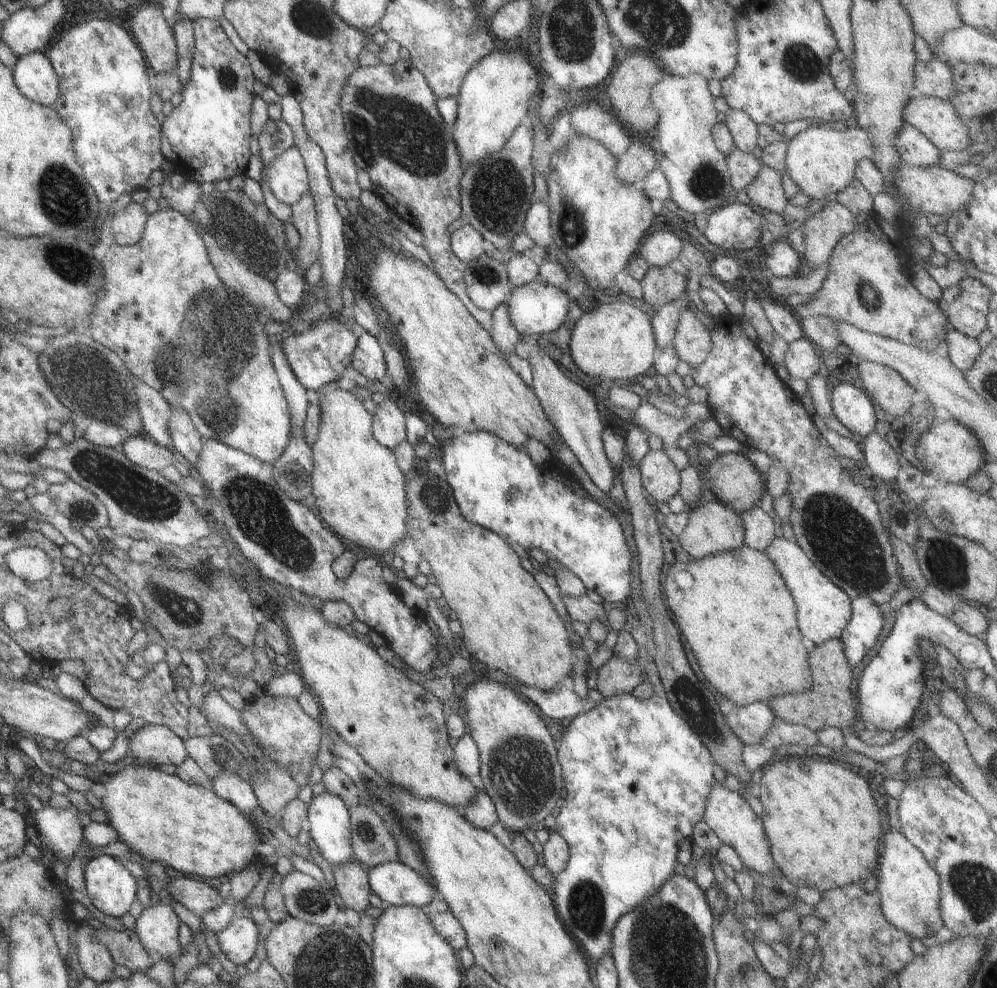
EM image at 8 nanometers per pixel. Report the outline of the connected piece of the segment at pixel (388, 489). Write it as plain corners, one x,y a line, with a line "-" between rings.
334,388
320,396
321,424
311,445
313,470
312,495
320,518
328,529
341,540
352,542
356,548
366,548
376,554
394,551
396,544
405,538
407,526
406,478
398,468
393,452
377,444
372,437
372,416
362,402
351,392

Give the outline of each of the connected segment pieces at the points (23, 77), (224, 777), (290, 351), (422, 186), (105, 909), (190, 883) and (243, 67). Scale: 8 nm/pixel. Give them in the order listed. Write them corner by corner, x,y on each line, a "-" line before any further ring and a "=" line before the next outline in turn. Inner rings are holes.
36,51
20,56
12,72
22,96
46,107
58,100
59,76
44,52
=
222,772
212,781
211,792
229,801
244,817
250,817
250,814
259,806
248,780
240,779
237,774
=
342,315
340,319
331,317
324,323
314,324
302,334
289,336
281,342
281,352
292,368
298,382
306,389
320,389
324,384
334,382
351,364
352,354
357,346
357,338
349,331
349,323
=
401,58
392,65
380,63
376,64
376,66
359,66
345,80
343,85
343,95
340,98
339,106
343,115
344,125
346,125
346,132
350,140
350,148
356,167
362,168
365,172
368,172
368,175
372,180
373,192
386,203
389,210
403,221
414,225
414,227
420,230
422,233
422,248
428,253
436,275
442,278
442,281
445,283
448,290
461,301
461,304
464,304
464,307
470,312
470,315
480,324
480,326
490,333
490,328
492,328
492,313
477,308
468,299
465,288
465,271
467,264
456,258
456,256
453,256
449,248
451,234
447,230
448,226
461,217
461,189
459,188
459,185
462,179
463,170
460,158
456,153
455,145
452,143
450,132
437,110
437,97
432,93
425,77
408,60
405,62
=
98,856
83,864
87,896
102,913
120,918
137,898
137,879
117,858
=
174,878
169,883
168,896
178,900
187,910
198,917
204,917
206,912
221,904
225,898
220,895
216,888
202,882
202,879
=
193,19
193,35
195,47
192,66
190,66
190,78
184,82
182,90
174,100
174,108
162,122
161,152
163,158
174,168
174,172
182,174
187,181
198,183
229,181
236,176
245,175
251,157
250,110
255,98
253,84
256,78
247,57
236,50
218,20

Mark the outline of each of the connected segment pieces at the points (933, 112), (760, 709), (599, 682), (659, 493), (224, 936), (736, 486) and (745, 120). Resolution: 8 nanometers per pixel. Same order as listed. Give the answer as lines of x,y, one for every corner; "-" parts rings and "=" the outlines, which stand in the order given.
916,96
908,100
904,120
941,151
958,152
981,138
977,126
966,126
950,101
940,98
=
766,702
732,706
727,724
744,745
759,745
776,716
=
612,657
601,668
594,669
591,665
585,672
596,676
596,689
602,697
610,697
619,693
632,693
641,681
641,669
638,661
627,664
618,658
=
663,449
650,450
637,466
637,470
652,503
667,502
679,492
680,471
=
239,914
216,936
222,952
230,961
236,965
246,965
256,955
259,934
254,920
=
726,452
720,454
714,462
710,462
704,476
704,482
714,495
715,500
720,501
728,508
732,508
739,515
742,512
754,508
760,502
760,498
764,496
764,488
766,488
766,477
764,474
754,468
748,457
742,452
=
729,109
726,113
726,126
730,130
733,138
733,146
740,152
752,152
757,145
757,126
756,122
738,109

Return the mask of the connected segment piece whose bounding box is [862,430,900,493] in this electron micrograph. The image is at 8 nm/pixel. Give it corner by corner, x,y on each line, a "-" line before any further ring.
875,430
864,438
864,460
867,474
873,480
882,480
888,488
895,491
895,481
900,468
898,454

